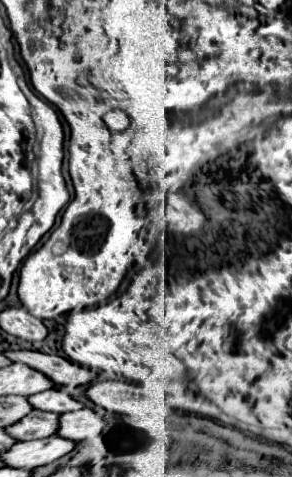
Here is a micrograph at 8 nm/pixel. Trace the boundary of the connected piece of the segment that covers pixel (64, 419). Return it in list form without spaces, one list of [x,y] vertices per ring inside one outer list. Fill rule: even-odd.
[[[81,409],[61,415],[57,435],[71,441],[83,441],[89,435],[101,433],[103,427],[105,427],[105,419],[99,413],[95,413],[93,409]]]

